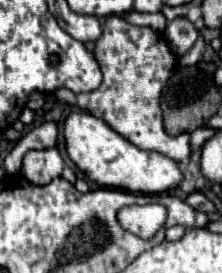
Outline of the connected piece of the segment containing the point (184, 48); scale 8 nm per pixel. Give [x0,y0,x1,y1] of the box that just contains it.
[163,17,199,57]

